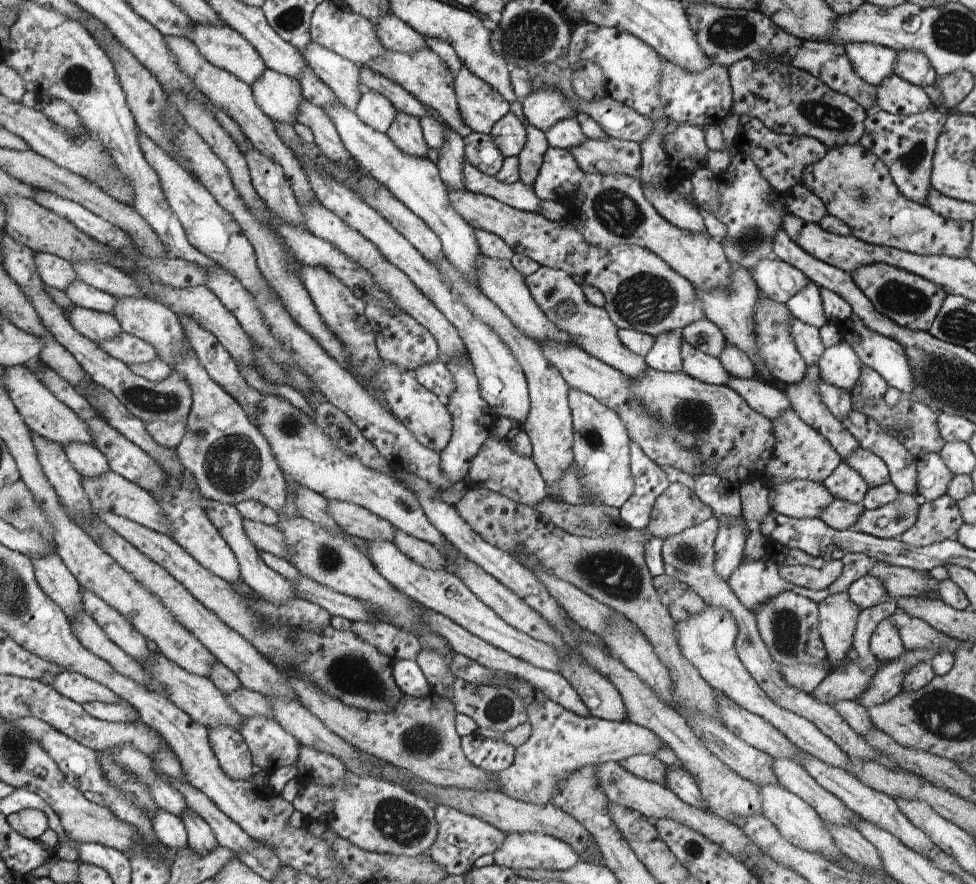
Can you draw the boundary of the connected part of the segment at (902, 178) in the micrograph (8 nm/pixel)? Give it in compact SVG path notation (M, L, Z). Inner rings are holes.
M930 108L911 116L891 114L881 109L868 112L860 145L888 168L889 176L906 199L925 205L931 188L931 168L938 138L947 120L947 114Z

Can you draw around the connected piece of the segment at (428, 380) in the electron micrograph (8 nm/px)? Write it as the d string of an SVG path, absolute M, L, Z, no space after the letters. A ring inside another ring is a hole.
M442 360L421 365L414 372L417 381L424 385L429 392L436 394L438 398L447 401L454 393L454 378Z

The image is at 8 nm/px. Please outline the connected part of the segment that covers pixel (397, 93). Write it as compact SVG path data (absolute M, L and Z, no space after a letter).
M361 68L361 84L372 91L376 91L388 98L394 107L403 114L418 117L430 116L426 106L422 105L412 94L406 92L397 83L391 82L378 74L374 75L370 70Z

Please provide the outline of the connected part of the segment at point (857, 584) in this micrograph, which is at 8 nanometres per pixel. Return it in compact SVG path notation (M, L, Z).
M871 575L856 580L847 590L849 598L861 610L868 609L890 600L884 582Z

